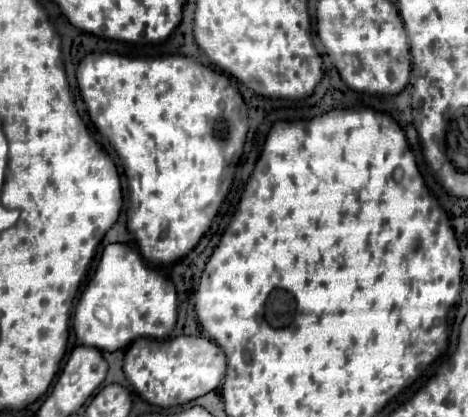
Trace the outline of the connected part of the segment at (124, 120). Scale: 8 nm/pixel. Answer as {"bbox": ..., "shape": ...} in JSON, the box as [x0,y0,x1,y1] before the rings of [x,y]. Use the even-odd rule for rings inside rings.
{"bbox":[76,53,248,265],"shape":[[[88,53],[80,61],[76,77],[90,119],[98,131],[110,139],[122,159],[132,205],[128,207],[128,229],[140,253],[152,265],[178,261],[206,233],[232,185],[232,171],[226,169],[228,155],[242,155],[248,133],[248,109],[242,95],[224,73],[200,65],[186,55],[132,59],[118,53]],[[220,117],[228,119],[230,125],[224,139],[214,135],[214,123]]]}

